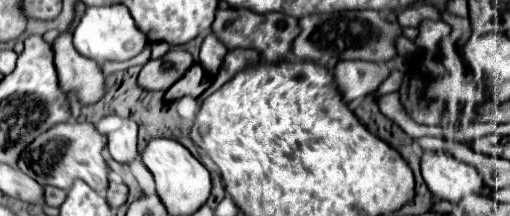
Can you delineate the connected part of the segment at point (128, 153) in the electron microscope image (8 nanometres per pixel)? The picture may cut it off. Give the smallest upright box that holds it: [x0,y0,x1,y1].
[108,118,138,162]

